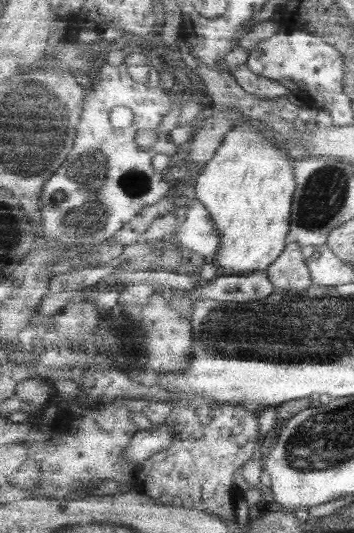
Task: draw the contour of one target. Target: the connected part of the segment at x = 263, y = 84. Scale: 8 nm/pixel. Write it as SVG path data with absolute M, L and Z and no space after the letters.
M248 64L247 66L241 66L234 72L233 76L245 90L261 97L261 99L278 99L291 92L291 89L287 88L285 83L256 74Z

